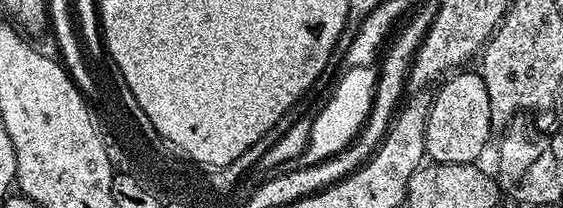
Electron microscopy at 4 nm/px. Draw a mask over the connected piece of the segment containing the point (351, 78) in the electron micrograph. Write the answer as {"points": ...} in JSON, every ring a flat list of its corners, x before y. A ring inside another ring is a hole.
{"points":[[373,66,354,68,348,67,338,78,331,90,332,95,329,97,326,105,315,117,308,137,308,145,302,157,304,163,314,164,326,157,337,155,353,140,353,137,359,133,362,125,369,117,369,111,373,105,373,95,376,92,377,70]]}

